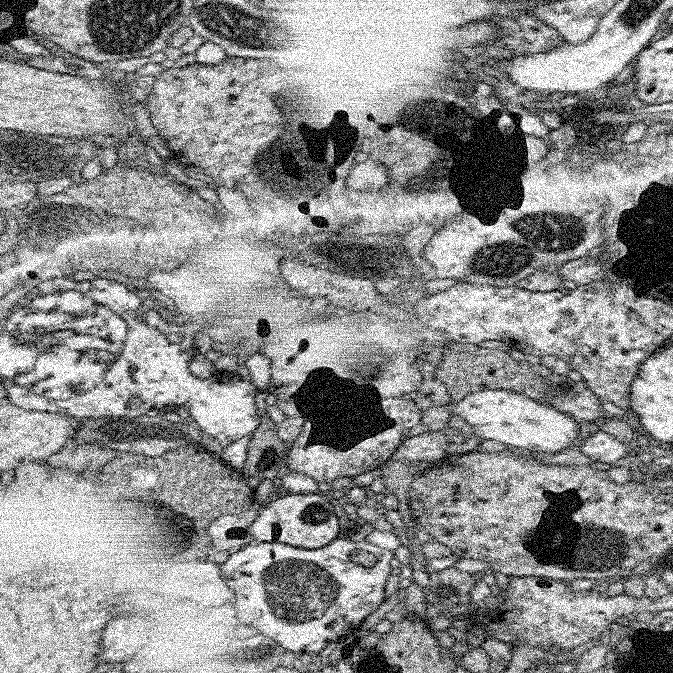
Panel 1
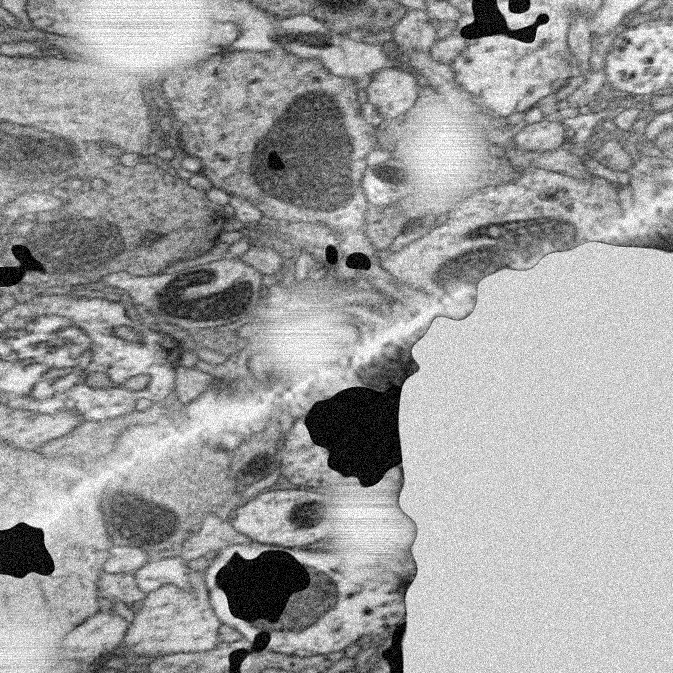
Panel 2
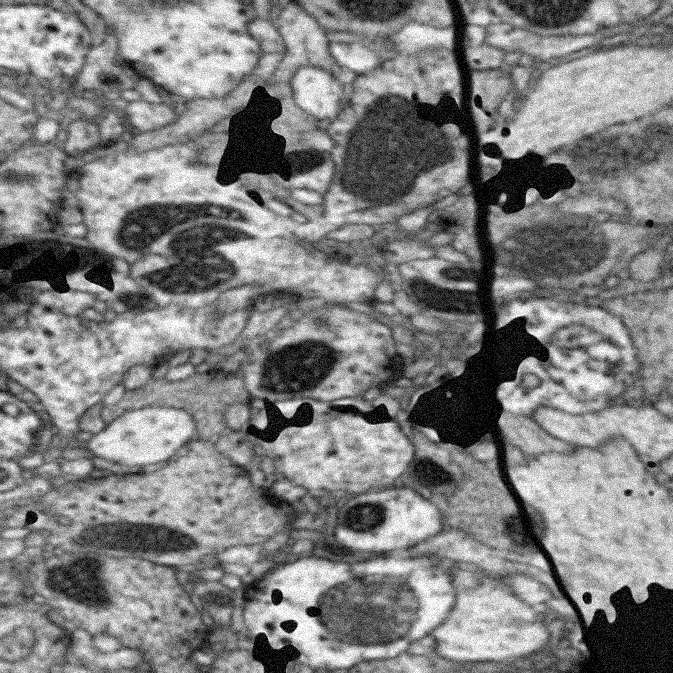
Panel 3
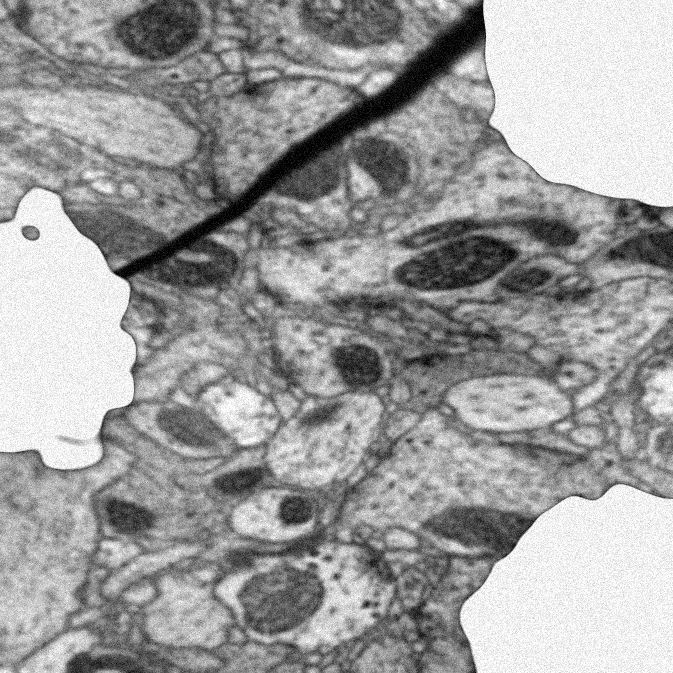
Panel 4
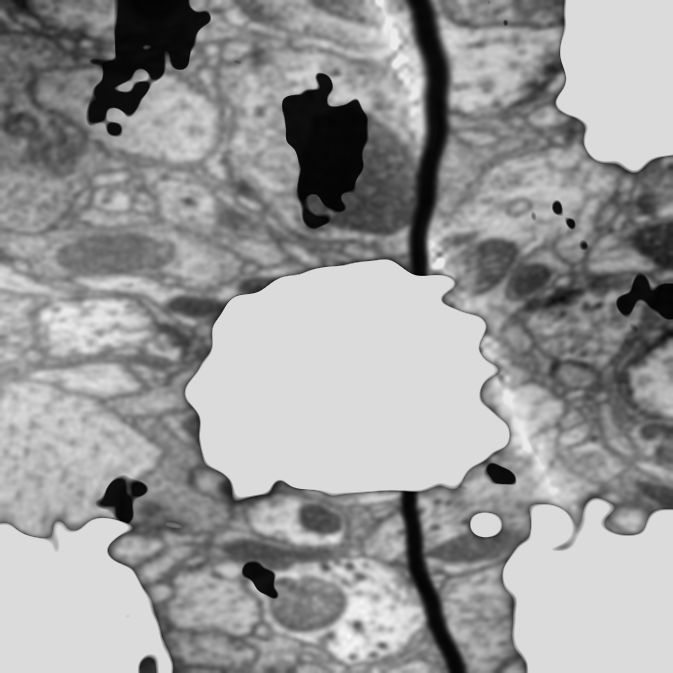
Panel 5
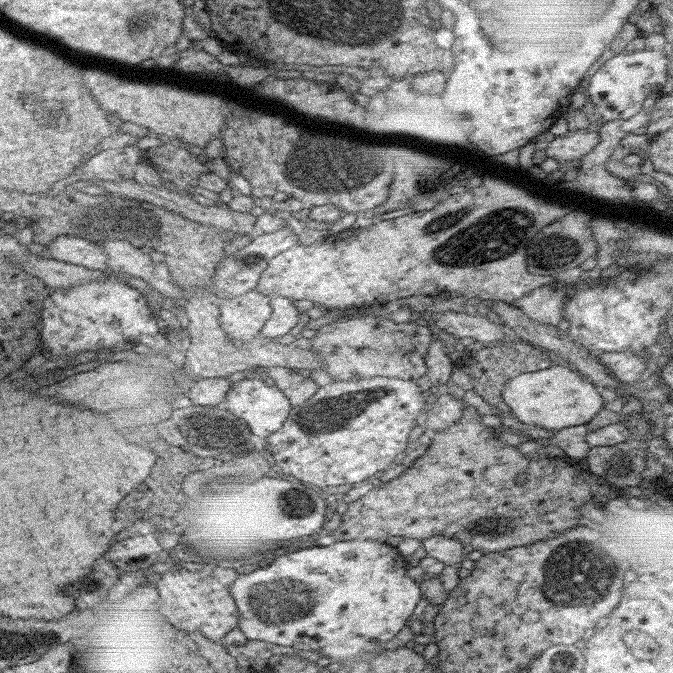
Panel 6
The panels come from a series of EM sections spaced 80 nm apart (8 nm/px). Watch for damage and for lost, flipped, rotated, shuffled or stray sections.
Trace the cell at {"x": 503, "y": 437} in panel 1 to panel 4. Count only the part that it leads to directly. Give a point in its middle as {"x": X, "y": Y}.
{"x": 491, "y": 402}

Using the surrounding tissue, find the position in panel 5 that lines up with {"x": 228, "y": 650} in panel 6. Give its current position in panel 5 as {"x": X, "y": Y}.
{"x": 257, "y": 644}

